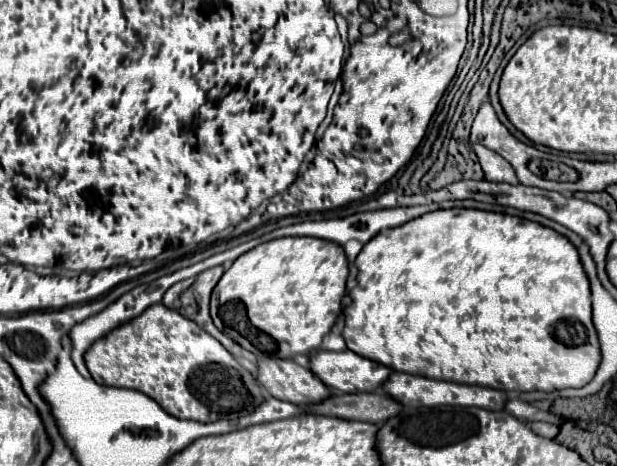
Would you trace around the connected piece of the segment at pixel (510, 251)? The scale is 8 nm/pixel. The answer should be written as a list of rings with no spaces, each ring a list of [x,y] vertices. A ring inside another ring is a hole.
[[[439,209],[427,215],[421,215],[417,219],[411,219],[411,223],[405,223],[403,227],[393,227],[387,231],[381,231],[371,243],[365,243],[361,253],[355,259],[355,265],[359,269],[359,285],[349,291],[351,305],[345,309],[345,329],[343,339],[347,347],[361,357],[373,359],[377,363],[383,363],[391,367],[393,371],[423,375],[431,379],[443,379],[453,383],[467,383],[467,385],[481,385],[491,389],[503,389],[503,391],[555,391],[555,389],[567,389],[567,387],[583,387],[587,385],[601,363],[601,349],[597,331],[593,325],[591,315],[591,283],[585,275],[583,263],[579,259],[579,253],[575,245],[559,235],[557,231],[543,227],[539,223],[505,215],[505,213],[493,213],[493,211],[481,211],[481,209]]]

